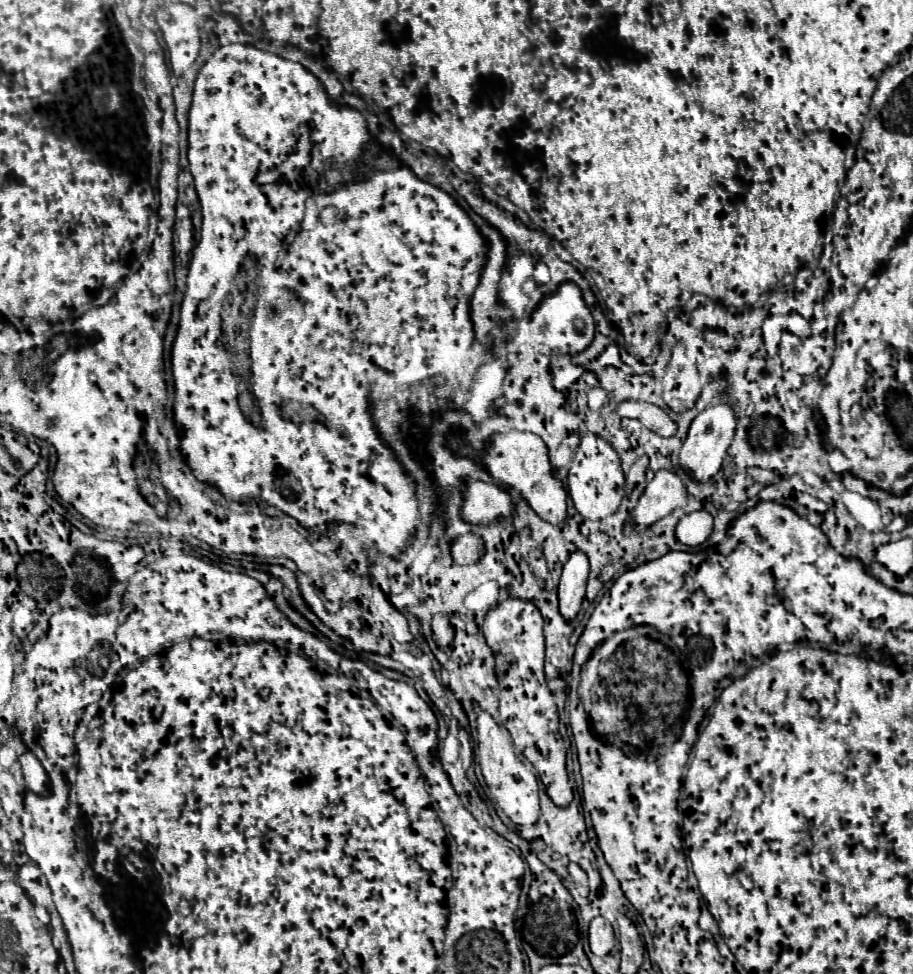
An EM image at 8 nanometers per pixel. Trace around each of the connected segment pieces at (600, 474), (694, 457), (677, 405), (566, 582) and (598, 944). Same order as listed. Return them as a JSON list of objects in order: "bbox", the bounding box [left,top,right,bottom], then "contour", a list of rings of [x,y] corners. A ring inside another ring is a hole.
[{"bbox":[566,435,624,521],"contour":[[[582,435],[578,443],[578,451],[570,461],[566,475],[566,489],[572,499],[574,509],[590,521],[604,519],[612,515],[624,497],[624,475],[620,469],[620,461],[614,449],[598,435]]]},{"bbox":[678,403,736,481],"contour":[[[730,403],[712,405],[704,411],[710,419],[710,433],[690,435],[678,455],[698,481],[710,481],[722,467],[736,429],[736,413]]]},{"bbox":[662,345,704,413],"contour":[[[676,345],[672,349],[670,365],[664,375],[664,387],[662,387],[662,399],[666,407],[674,413],[682,413],[686,409],[692,409],[696,399],[700,397],[704,379],[700,377],[696,365],[686,357],[684,347]]]},{"bbox":[558,551,588,619],"contour":[[[574,551],[568,561],[562,565],[560,583],[558,583],[558,599],[560,613],[564,619],[574,619],[580,611],[584,589],[588,579],[588,557],[582,551]]]},{"bbox":[588,917,614,957],"contour":[[[604,917],[592,919],[590,931],[588,931],[588,941],[590,941],[590,949],[592,949],[594,955],[598,955],[598,957],[606,955],[614,945],[614,929],[612,929],[612,925]]]}]

